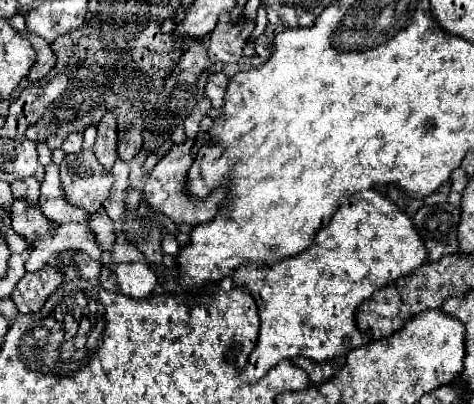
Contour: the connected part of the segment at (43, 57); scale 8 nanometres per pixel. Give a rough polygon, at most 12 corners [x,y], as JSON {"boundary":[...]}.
{"boundary":[[28,32],[36,62],[28,78],[38,82],[52,70],[56,58],[48,42]]}

